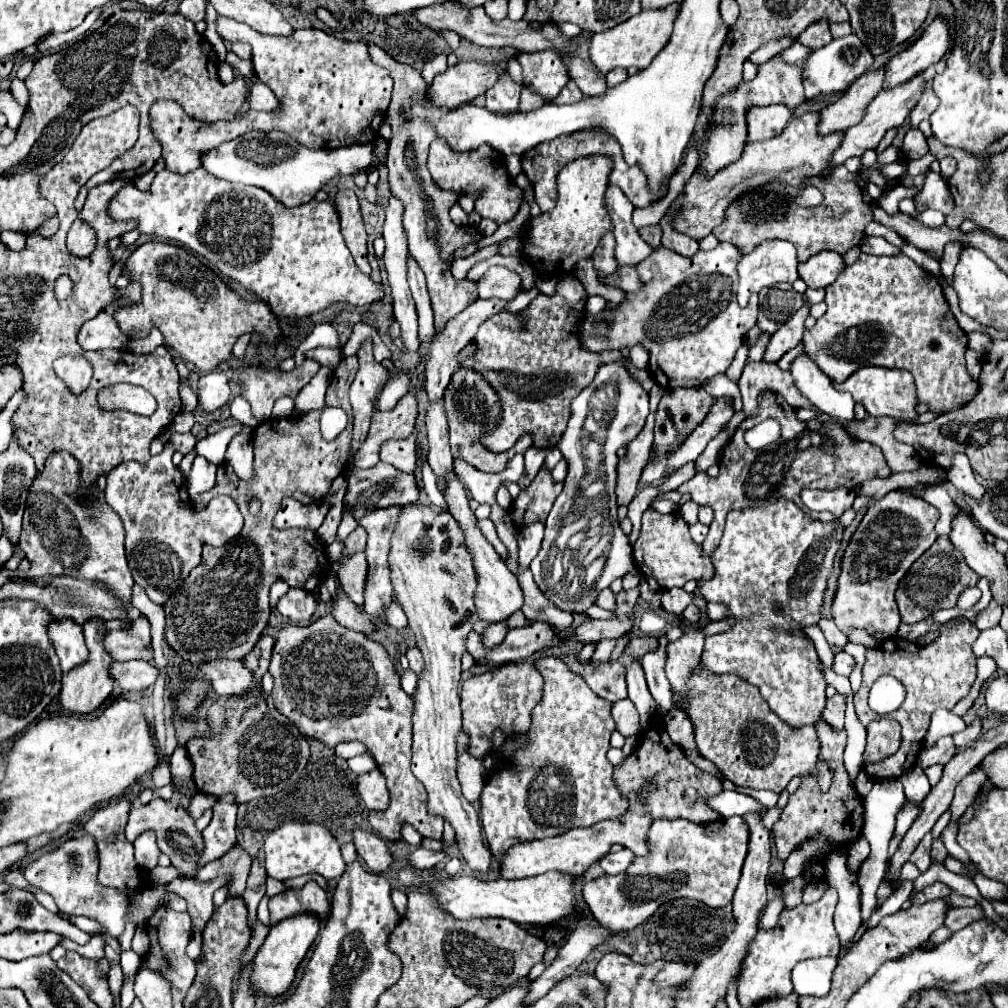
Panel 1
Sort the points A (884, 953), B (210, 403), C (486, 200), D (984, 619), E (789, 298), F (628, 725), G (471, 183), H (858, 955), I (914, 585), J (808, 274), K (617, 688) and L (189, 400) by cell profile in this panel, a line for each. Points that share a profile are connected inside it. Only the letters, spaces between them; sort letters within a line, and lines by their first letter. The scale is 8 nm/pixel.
A H
B
C G
D
E
F
I
J
K
L

